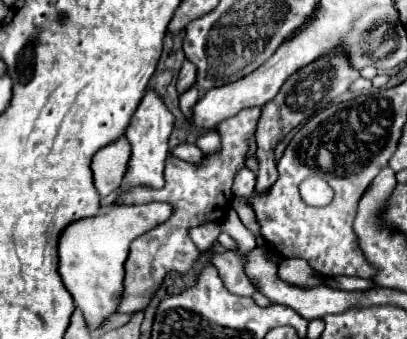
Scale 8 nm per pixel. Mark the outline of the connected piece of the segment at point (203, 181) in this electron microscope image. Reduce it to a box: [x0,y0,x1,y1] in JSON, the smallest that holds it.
[116,107,260,313]

